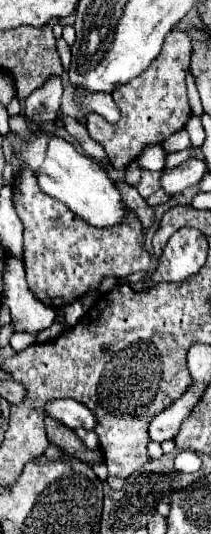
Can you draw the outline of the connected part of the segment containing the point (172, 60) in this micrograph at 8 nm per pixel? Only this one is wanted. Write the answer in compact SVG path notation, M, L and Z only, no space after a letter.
M171 30L163 42L159 56L143 70L135 80L119 86L113 92L113 100L121 110L121 120L117 124L109 124L99 114L87 116L87 132L93 140L97 140L109 158L109 162L123 170L147 144L161 144L173 132L183 128L191 116L191 108L187 102L187 86L185 76L191 68L191 40L185 32Z

